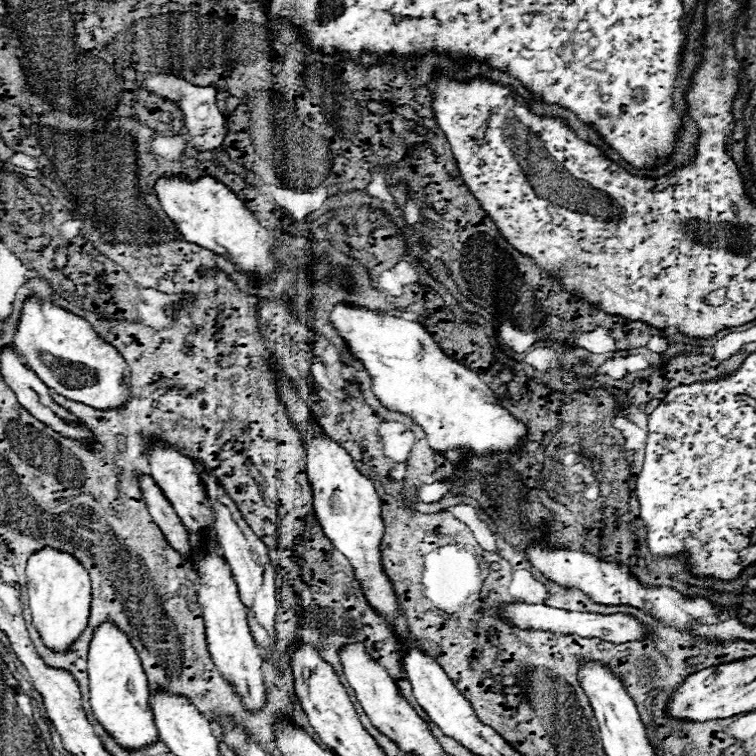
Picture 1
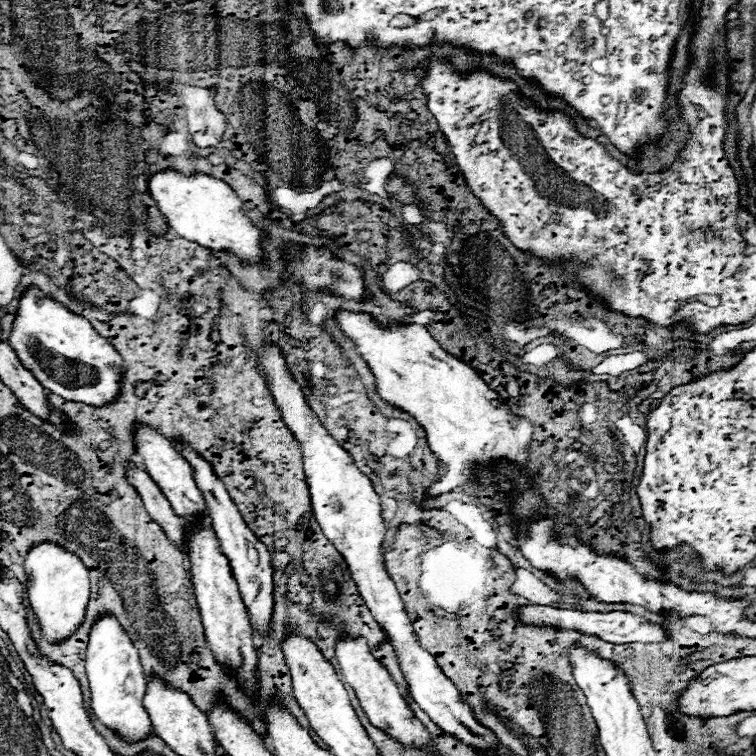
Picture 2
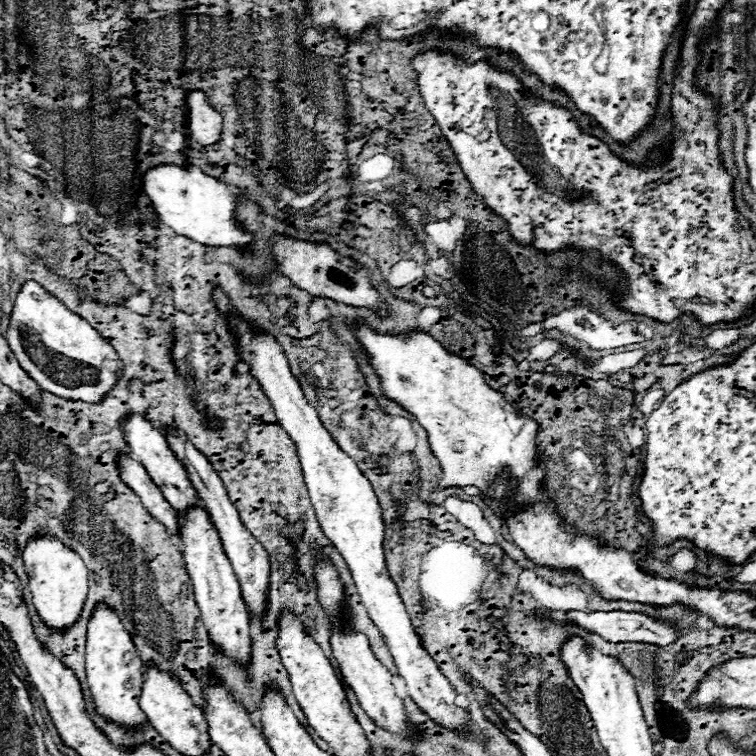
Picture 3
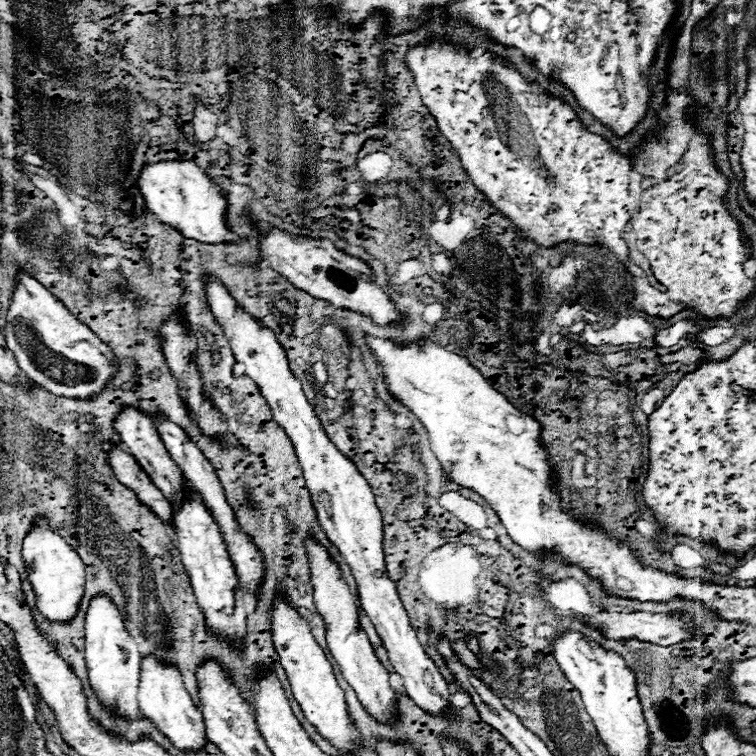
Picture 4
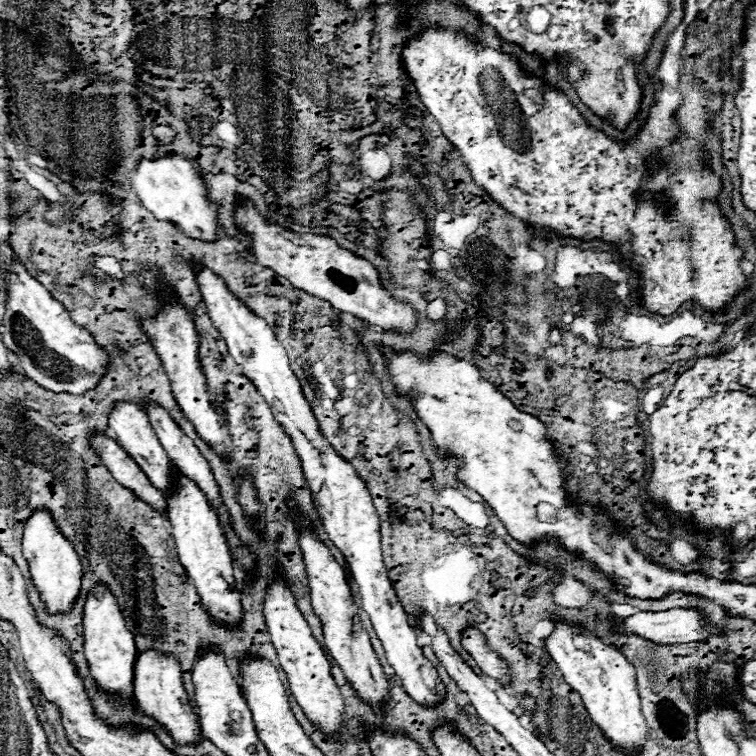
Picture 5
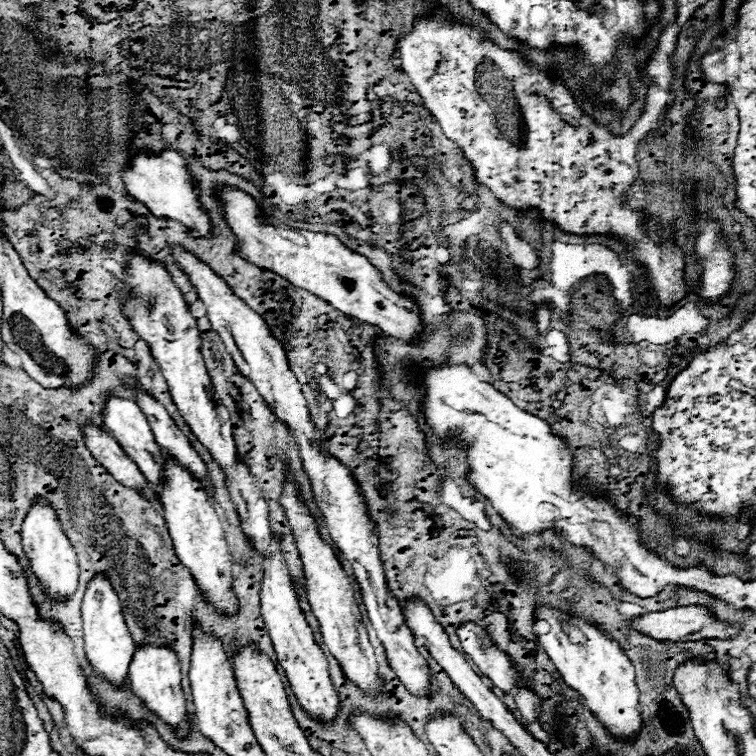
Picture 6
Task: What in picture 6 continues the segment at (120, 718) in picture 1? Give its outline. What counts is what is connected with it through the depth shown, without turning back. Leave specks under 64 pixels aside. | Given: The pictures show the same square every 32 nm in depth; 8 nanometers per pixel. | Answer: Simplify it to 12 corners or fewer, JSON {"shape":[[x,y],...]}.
{"shape":[[106,574],[82,598],[94,672],[120,684],[134,640]]}

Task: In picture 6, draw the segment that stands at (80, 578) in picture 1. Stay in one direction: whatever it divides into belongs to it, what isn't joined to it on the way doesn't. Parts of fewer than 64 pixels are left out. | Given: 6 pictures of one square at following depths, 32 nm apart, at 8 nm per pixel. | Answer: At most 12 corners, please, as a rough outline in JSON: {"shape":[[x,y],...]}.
{"shape":[[36,498],[22,524],[32,570],[72,596],[78,558],[48,500]]}

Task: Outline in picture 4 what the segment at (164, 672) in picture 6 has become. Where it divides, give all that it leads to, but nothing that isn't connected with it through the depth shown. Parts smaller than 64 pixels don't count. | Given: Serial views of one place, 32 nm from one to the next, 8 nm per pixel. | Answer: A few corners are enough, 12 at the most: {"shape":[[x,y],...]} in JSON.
{"shape":[[140,660],[138,708],[176,748],[204,722],[176,666]]}

